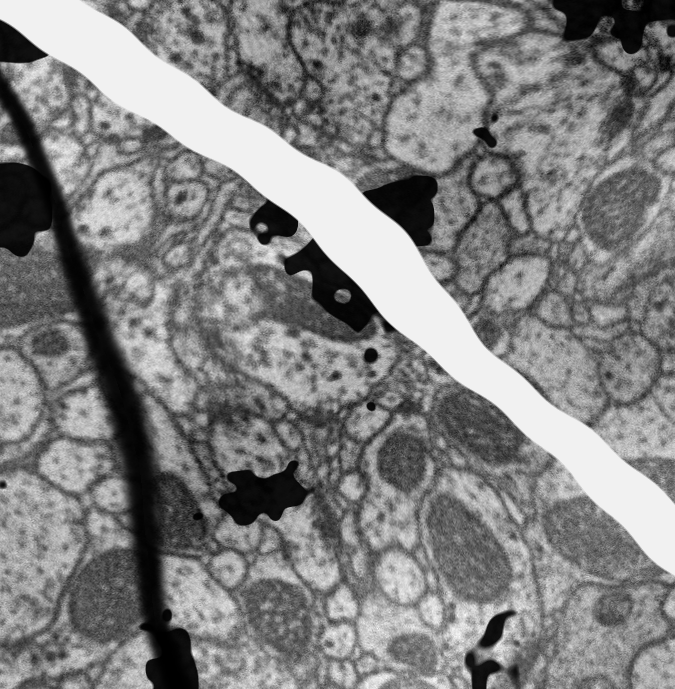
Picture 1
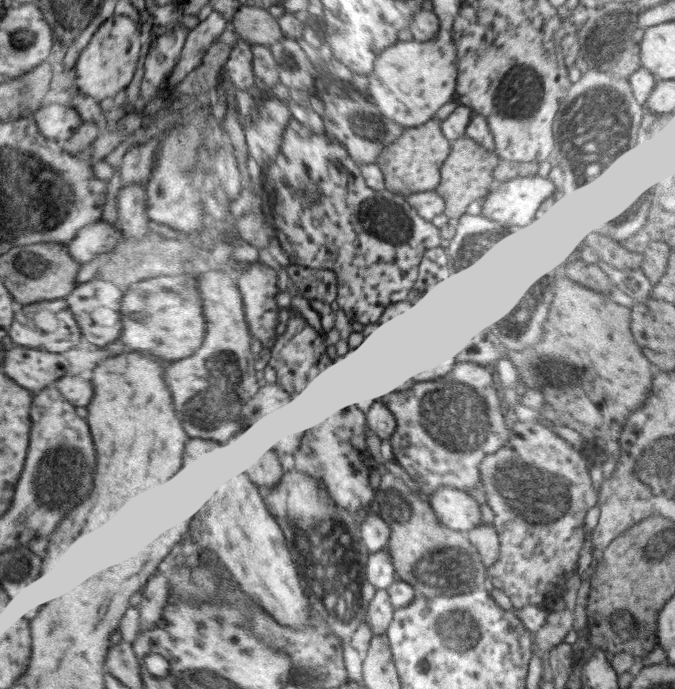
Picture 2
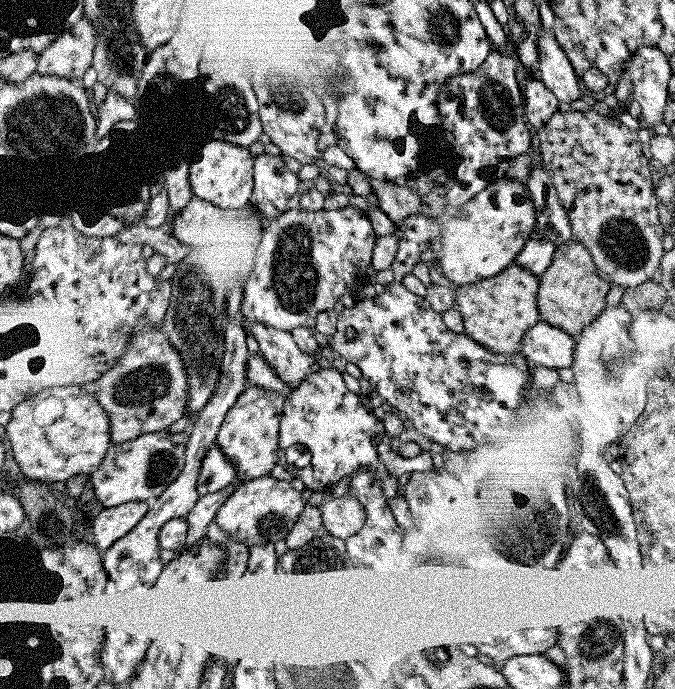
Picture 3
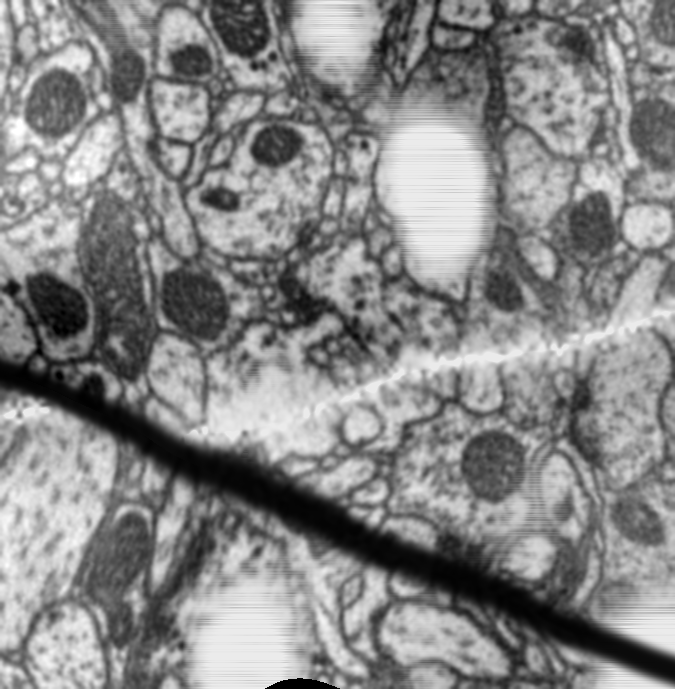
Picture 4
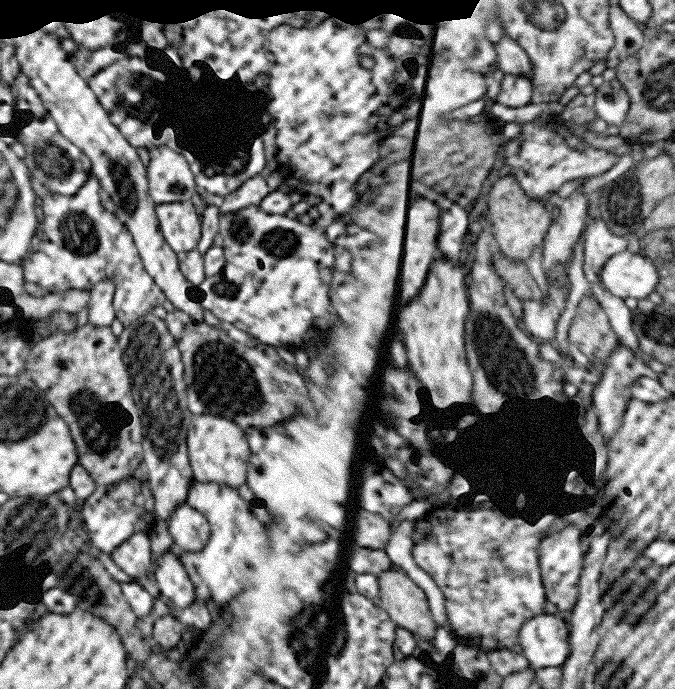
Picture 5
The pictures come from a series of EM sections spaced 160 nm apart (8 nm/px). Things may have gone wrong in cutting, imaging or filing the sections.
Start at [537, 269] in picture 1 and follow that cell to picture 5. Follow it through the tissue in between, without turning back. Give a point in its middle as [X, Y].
[627, 276]

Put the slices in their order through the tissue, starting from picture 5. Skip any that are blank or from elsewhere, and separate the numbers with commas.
5, 4, 3, 2, 1

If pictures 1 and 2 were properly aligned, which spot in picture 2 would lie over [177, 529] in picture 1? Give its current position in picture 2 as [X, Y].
[214, 405]

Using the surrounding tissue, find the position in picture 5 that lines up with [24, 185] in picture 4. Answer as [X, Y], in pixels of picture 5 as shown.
[68, 302]

